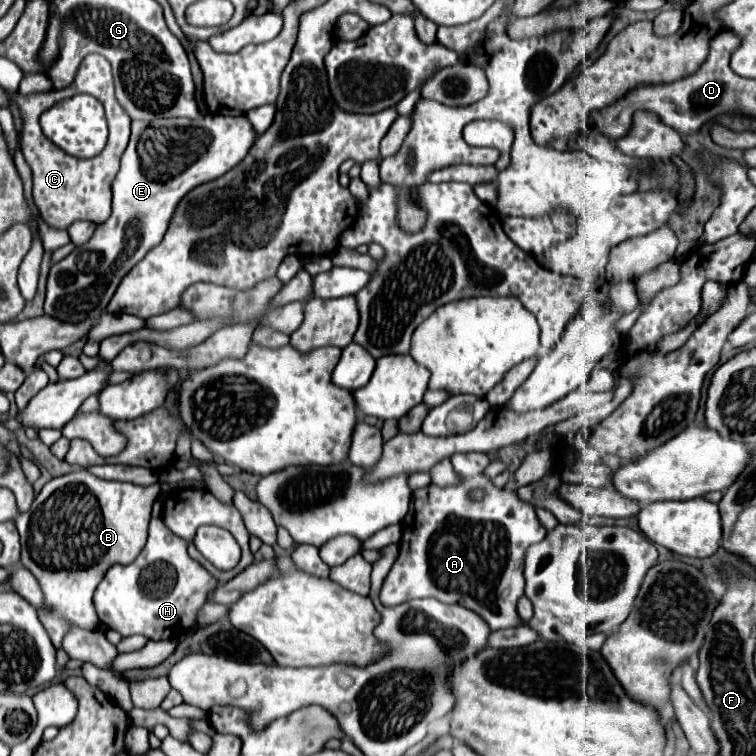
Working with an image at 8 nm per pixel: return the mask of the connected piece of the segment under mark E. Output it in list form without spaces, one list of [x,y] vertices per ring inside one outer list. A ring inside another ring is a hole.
[[[201,116],[197,120],[167,118],[167,120],[153,120],[153,122],[133,120],[129,146],[121,156],[121,168],[111,184],[113,214],[105,224],[97,226],[97,232],[87,244],[77,246],[67,258],[51,266],[49,280],[47,280],[45,314],[59,322],[71,322],[71,324],[83,320],[97,320],[105,312],[123,276],[153,246],[157,246],[163,240],[183,196],[187,196],[193,188],[229,172],[237,162],[241,162],[241,158],[245,158],[245,152],[249,150],[249,144],[253,144],[253,140],[255,140],[255,132],[253,128],[249,128],[249,120],[245,120],[245,116]]]

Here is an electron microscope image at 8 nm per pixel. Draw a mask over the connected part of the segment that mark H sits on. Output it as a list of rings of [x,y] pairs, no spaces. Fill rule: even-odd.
[[[151,518],[149,538],[131,564],[109,568],[95,592],[95,608],[105,626],[123,636],[143,634],[149,640],[177,638],[179,632],[193,628],[197,608],[207,602],[207,594],[217,580],[201,564],[189,558],[187,542],[169,532],[161,518]]]

